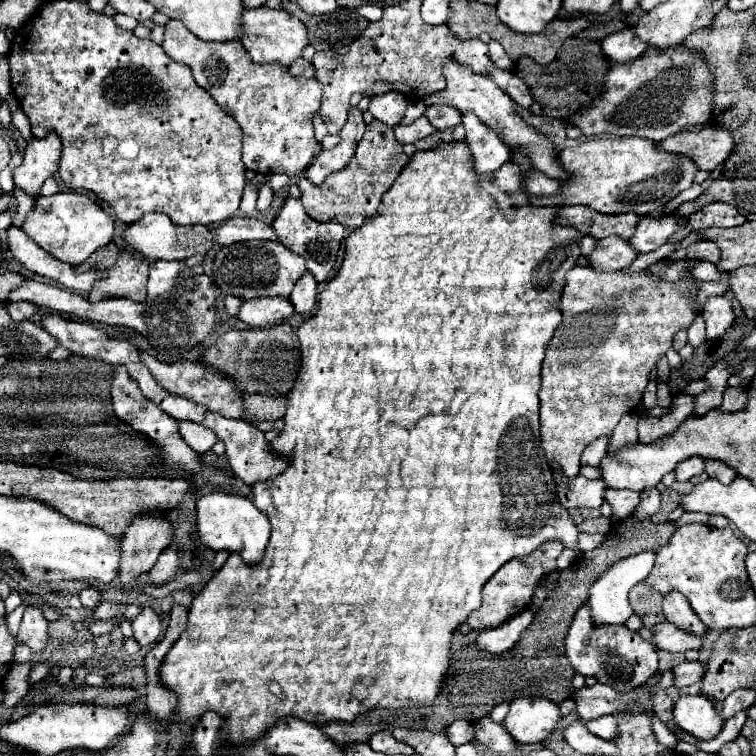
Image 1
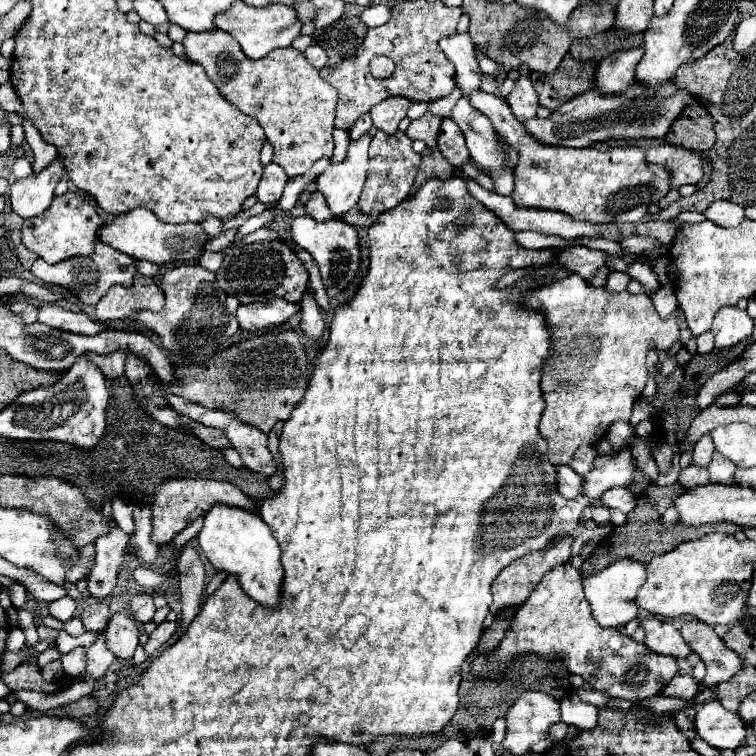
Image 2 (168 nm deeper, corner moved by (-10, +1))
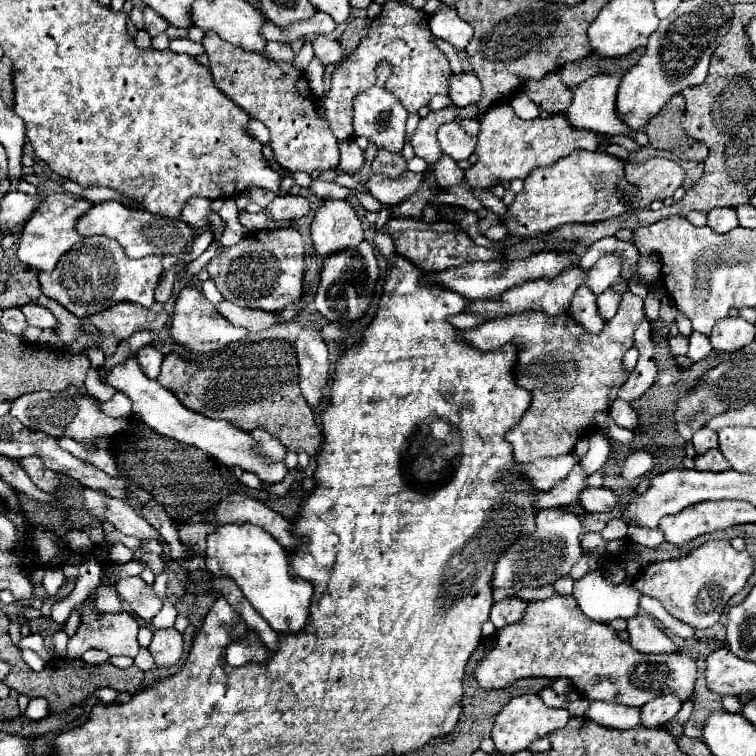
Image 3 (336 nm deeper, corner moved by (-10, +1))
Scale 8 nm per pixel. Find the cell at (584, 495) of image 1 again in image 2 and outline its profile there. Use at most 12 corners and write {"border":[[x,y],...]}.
{"border":[[558,465],[558,491],[574,499],[582,479],[568,465]]}

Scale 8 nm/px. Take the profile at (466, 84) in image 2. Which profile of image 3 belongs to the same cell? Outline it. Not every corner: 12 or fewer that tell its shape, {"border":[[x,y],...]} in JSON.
{"border":[[444,3],[430,17],[436,37],[466,51],[472,27]]}

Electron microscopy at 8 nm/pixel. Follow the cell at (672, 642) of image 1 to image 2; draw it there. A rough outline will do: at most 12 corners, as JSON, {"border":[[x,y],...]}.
{"border":[[640,619],[644,645],[660,655],[688,657],[680,631],[660,619]]}

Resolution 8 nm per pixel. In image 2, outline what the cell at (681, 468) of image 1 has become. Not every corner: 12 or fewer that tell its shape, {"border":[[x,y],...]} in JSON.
{"border":[[710,435],[698,439],[692,463],[706,467],[714,453]]}

